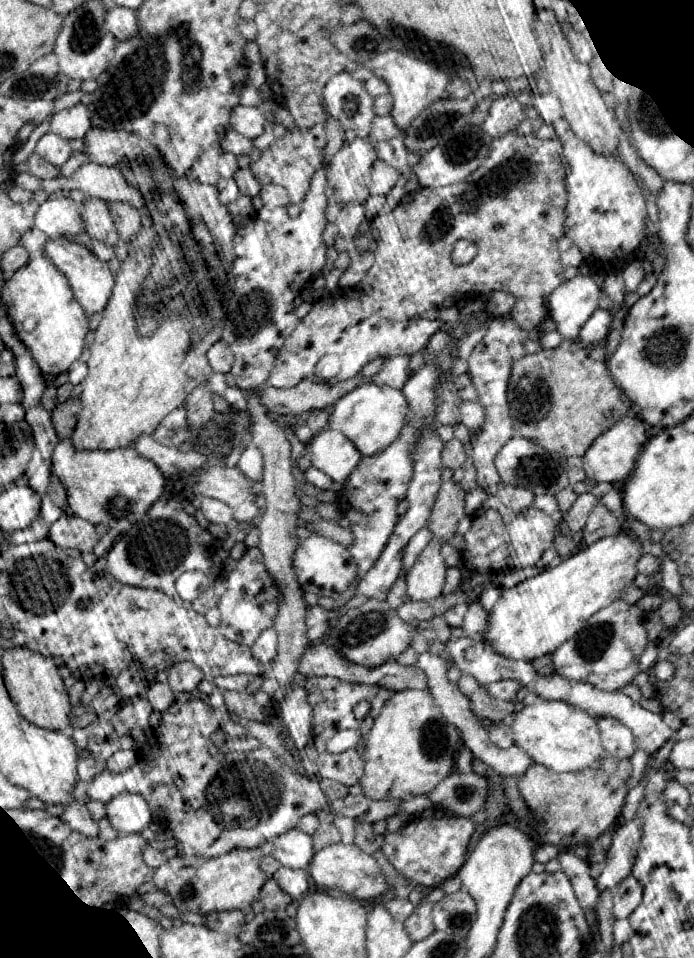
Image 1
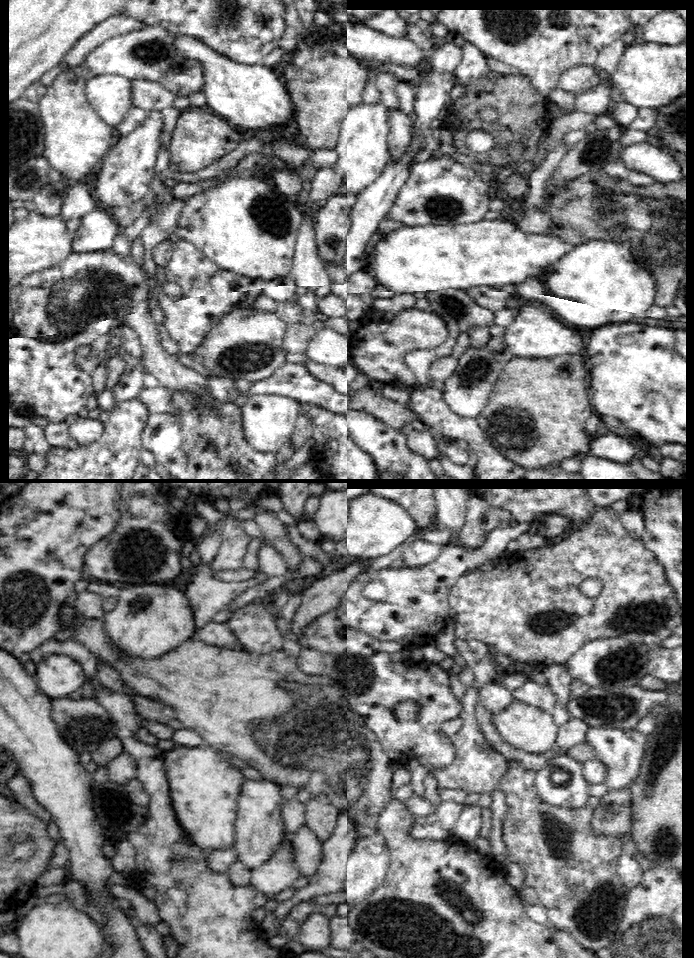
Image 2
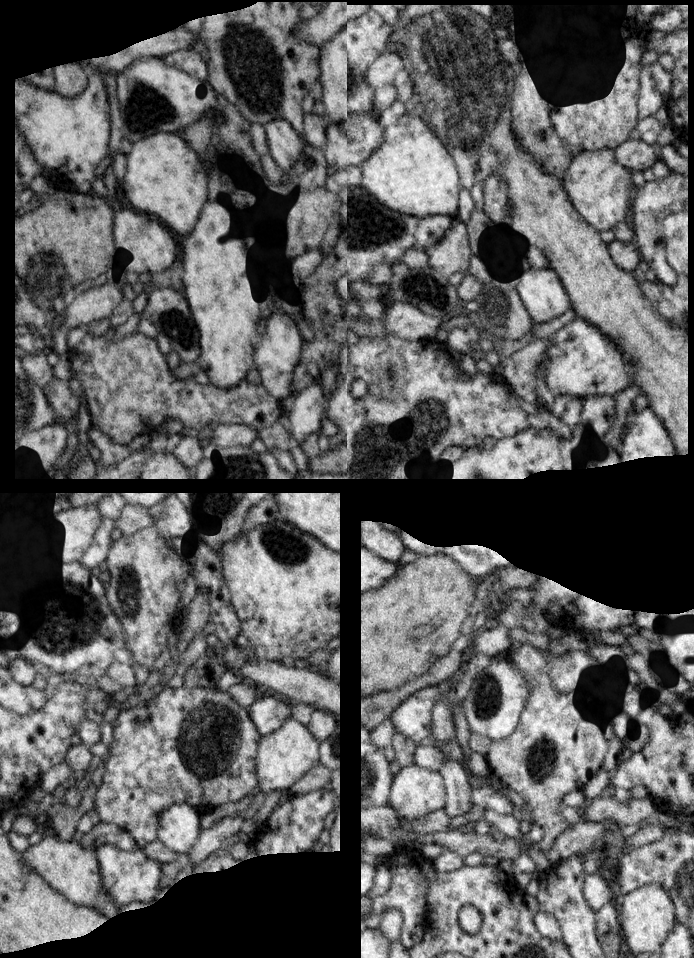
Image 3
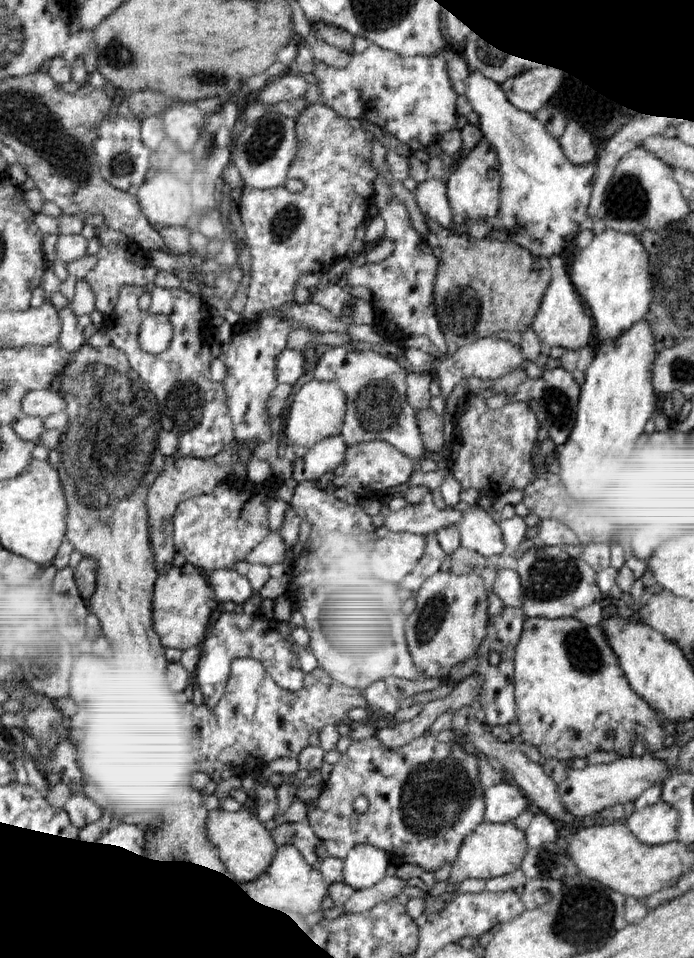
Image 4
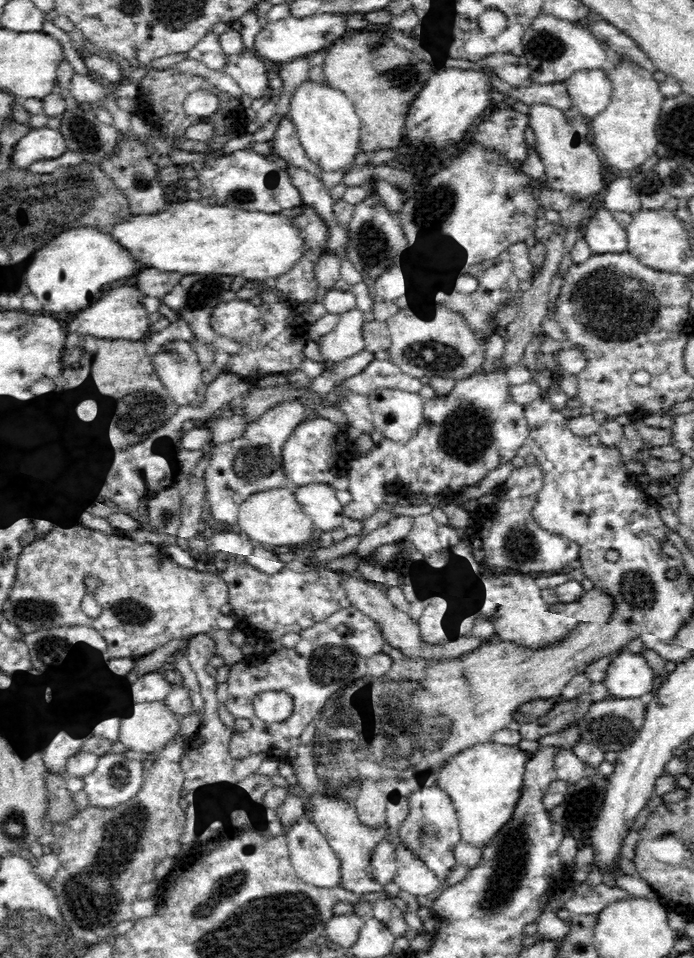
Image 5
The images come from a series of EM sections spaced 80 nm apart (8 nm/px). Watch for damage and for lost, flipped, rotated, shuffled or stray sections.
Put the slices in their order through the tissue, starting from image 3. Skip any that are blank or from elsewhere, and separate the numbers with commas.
3, 4, 5, 2, 1

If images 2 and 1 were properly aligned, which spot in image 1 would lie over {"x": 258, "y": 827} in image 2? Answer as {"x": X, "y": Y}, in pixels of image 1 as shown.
{"x": 74, "y": 260}

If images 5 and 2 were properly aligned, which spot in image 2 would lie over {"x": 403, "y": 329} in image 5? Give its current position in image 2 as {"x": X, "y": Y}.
{"x": 265, "y": 333}

